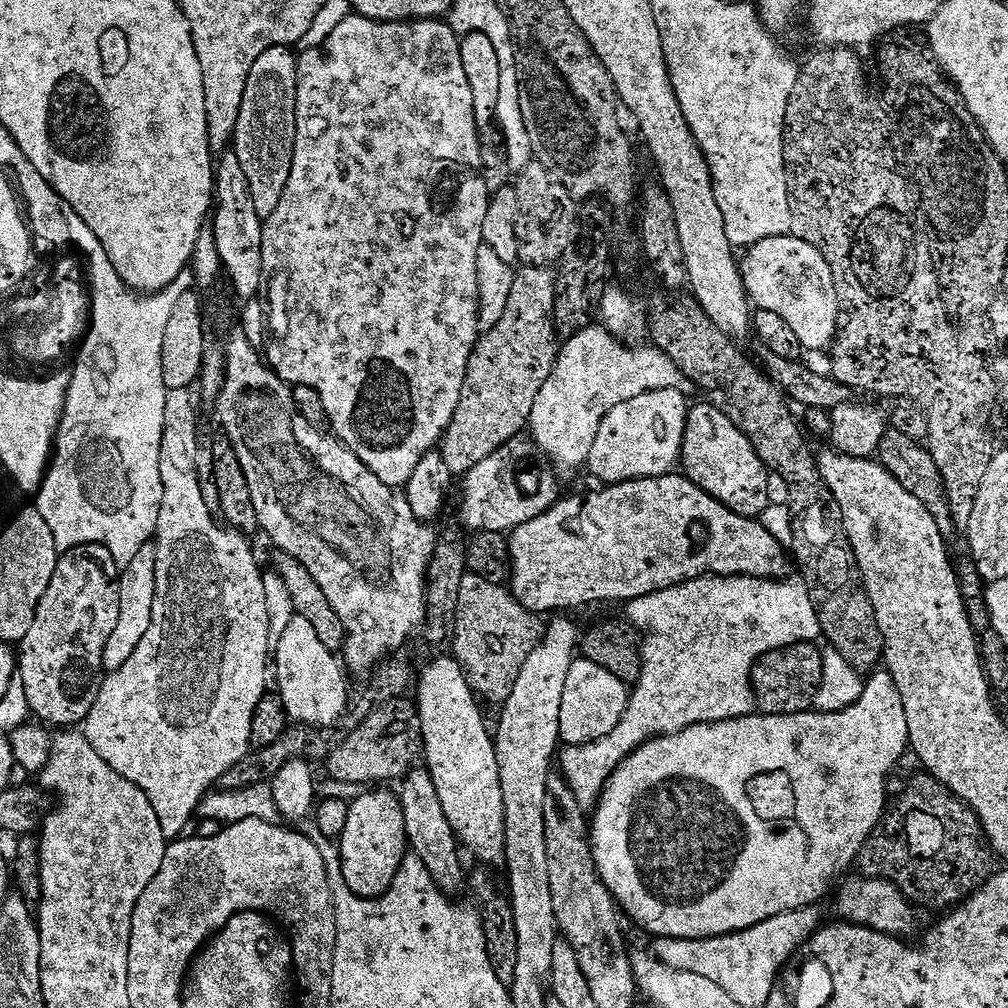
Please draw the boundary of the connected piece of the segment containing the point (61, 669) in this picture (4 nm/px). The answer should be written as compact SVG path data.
M92 546L71 548L57 559L54 578L50 578L50 586L40 600L34 626L30 626L26 638L18 644L18 674L29 699L29 710L37 721L48 726L83 725L94 702L98 702L100 687L106 679L104 651L106 642L110 642L110 634L114 634L114 626L118 626L120 586L117 577L104 569L96 552Z

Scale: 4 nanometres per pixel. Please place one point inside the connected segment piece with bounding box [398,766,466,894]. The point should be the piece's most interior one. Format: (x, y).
(430, 837)

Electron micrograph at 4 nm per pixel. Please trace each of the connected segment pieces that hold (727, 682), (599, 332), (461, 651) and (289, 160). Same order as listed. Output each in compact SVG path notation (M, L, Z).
M700 576L698 579L691 580L685 584L679 584L673 588L667 588L661 592L643 596L642 598L631 601L631 603L627 605L627 619L636 627L637 632L640 634L641 642L640 680L631 689L626 714L622 718L622 722L618 722L618 726L614 726L614 730L610 730L610 734L606 734L606 738L598 738L589 744L565 747L558 756L559 771L562 773L564 779L568 781L568 785L574 790L578 802L585 810L591 809L596 801L600 799L600 793L604 791L604 786L607 784L608 779L616 773L616 767L618 767L631 752L642 747L646 741L654 740L657 736L673 736L695 724L713 724L714 722L722 722L723 720L733 720L734 718L753 715L754 709L756 708L756 696L752 692L752 667L754 667L767 652L773 652L774 650L785 648L791 644L816 642L819 641L822 636L820 623L818 622L818 614L814 610L814 602L810 598L808 588L799 579L792 579L793 578L788 578L781 582L778 580L759 580L758 578L750 578L749 576Z
M593 326L567 337L559 349L556 365L546 378L546 386L538 390L538 398L534 398L534 410L530 421L530 433L536 444L560 468L581 468L588 462L590 446L594 446L594 438L598 438L598 426L602 426L602 418L614 410L614 406L622 406L622 402L630 402L647 392L666 388L683 389L686 381L683 373L677 368L665 352L655 346L626 346L616 339L607 328Z
M467 575L458 590L456 625L452 631L451 655L464 668L477 697L503 705L518 682L518 674L530 654L544 639L545 621L518 603L505 585Z
M271 48L254 62L254 70L246 78L242 114L238 114L234 151L238 162L242 162L242 170L246 170L250 194L254 194L254 206L263 221L278 210L294 162L297 57L290 53L288 48Z

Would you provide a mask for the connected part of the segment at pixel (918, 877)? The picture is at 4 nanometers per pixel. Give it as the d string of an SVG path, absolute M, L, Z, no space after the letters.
M921 774L896 800L896 805L885 811L880 825L862 846L858 857L859 875L870 880L888 880L899 892L903 892L913 905L924 908L951 910L964 903L977 892L988 877L993 875L993 853L985 837L984 828L969 804L958 799L945 784L939 784L933 776Z

